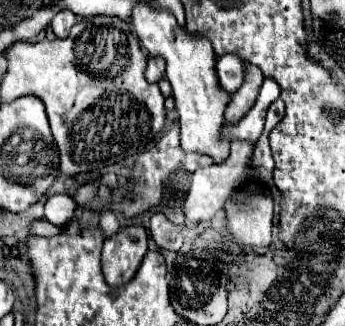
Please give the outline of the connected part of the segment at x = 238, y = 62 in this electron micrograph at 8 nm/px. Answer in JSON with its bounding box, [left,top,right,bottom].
[217,55,243,93]

